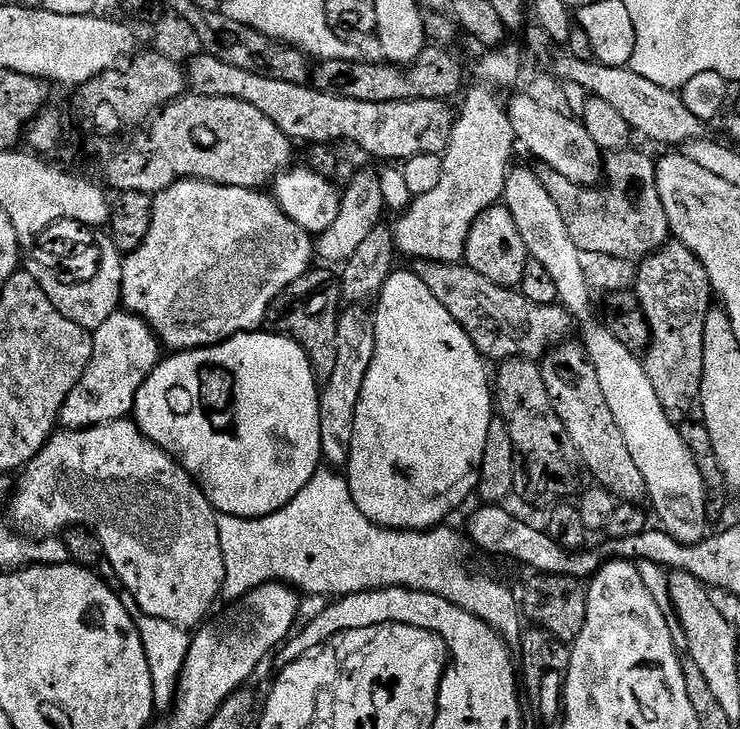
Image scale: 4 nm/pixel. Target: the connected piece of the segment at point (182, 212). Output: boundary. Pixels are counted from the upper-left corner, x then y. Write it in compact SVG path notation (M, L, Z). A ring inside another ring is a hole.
M177 180L166 190L155 193L152 196L154 206L154 218L150 222L150 234L146 234L146 242L138 246L138 250L127 253L123 257L122 266L122 301L123 311L133 312L140 316L152 327L156 339L160 341L165 349L173 353L190 352L193 348L210 348L214 344L220 344L231 336L238 336L242 332L257 331L267 321L268 312L272 309L272 303L298 278L305 276L313 267L314 240L308 231L298 222L294 222L287 216L280 205L276 203L271 195L263 196L263 191L254 188L239 188L238 186L226 186L215 184L209 180Z

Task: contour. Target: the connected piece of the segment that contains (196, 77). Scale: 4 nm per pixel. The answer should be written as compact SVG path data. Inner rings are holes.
M199 54L187 61L186 84L197 96L214 98L234 98L250 102L250 106L262 110L278 130L282 130L294 142L305 140L308 146L313 144L335 145L335 140L349 140L356 148L361 148L368 156L377 156L380 162L403 162L421 156L434 154L440 156L448 148L452 134L454 112L443 100L399 100L398 102L358 102L354 98L338 98L334 94L319 92L308 84L291 84L278 78L266 78L262 74L250 74L250 70L238 70L218 58Z

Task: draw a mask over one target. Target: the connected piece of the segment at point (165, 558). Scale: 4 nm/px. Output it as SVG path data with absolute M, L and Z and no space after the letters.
M135 419L115 420L109 424L100 424L96 428L57 431L49 440L48 445L26 465L22 475L24 477L21 478L20 484L18 480L10 496L10 508L13 508L13 522L11 521L11 523L17 529L25 528L25 530L20 530L28 534L60 534L66 528L77 526L90 528L102 542L107 563L109 565L112 563L117 578L124 583L122 585L123 591L134 594L134 602L138 602L138 606L142 606L142 610L146 614L150 614L154 618L162 618L166 622L185 630L199 629L209 619L208 611L211 610L212 603L216 599L218 601L221 599L224 590L224 575L226 574L226 558L222 554L222 542L220 541L218 522L216 521L218 513L212 507L212 503L205 498L204 491L197 486L190 473L180 465L180 461L170 453L163 452L154 442L150 442L146 438L146 434L142 434L142 430L137 426Z

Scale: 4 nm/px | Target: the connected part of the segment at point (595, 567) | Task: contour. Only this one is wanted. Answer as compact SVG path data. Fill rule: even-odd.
M484 504L468 520L467 539L476 548L481 548L488 556L505 556L508 560L517 560L536 572L545 572L548 578L563 578L573 576L578 581L584 582L600 571L602 557L596 552L581 550L567 552L548 536L543 527L535 528L524 520L519 520L512 512L507 512L507 507L494 504Z

